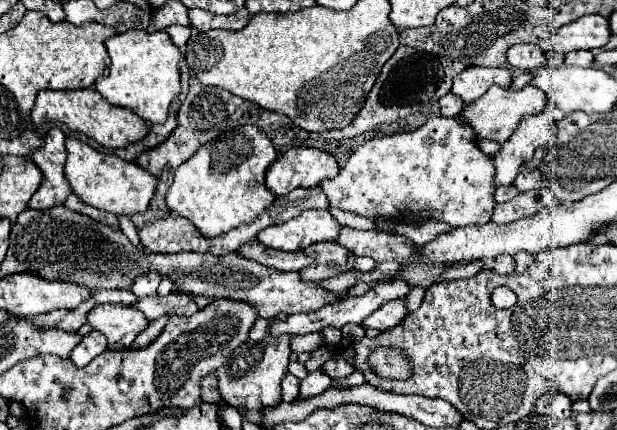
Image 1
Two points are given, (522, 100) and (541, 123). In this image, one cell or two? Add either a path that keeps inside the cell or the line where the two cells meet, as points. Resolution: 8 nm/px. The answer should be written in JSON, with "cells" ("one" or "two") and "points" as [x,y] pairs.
{"cells":"two","points":[[502,145],[516,131],[520,120],[524,116],[539,114],[549,105]]}

